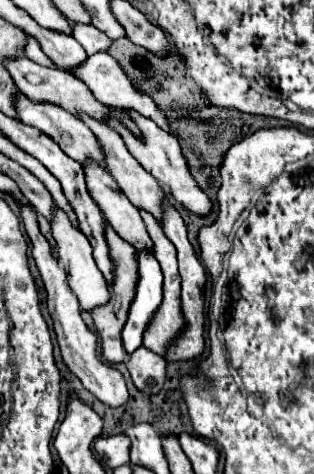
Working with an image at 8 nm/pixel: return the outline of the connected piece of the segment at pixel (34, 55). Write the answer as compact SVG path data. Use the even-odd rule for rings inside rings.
M28 38L28 44L26 44L26 48L24 48L24 54L26 54L26 58L30 58L30 60L34 60L36 64L40 64L40 66L54 66L54 62L42 52L42 48L38 46L38 42L34 40L34 38Z

